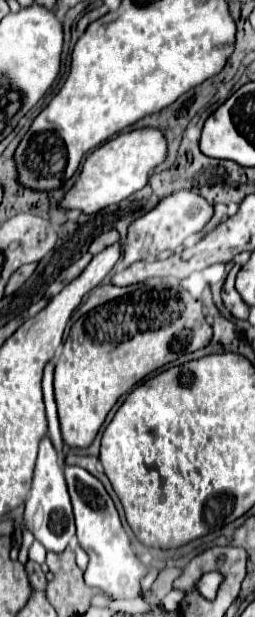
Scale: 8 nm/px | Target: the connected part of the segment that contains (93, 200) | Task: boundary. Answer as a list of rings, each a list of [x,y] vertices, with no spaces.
[[[146,127],[146,129],[134,129],[130,133],[122,133],[116,139],[110,139],[108,143],[100,145],[82,165],[82,173],[74,181],[74,187],[64,193],[58,207],[60,209],[78,209],[86,215],[98,213],[100,209],[120,203],[122,199],[130,197],[138,189],[142,189],[148,181],[150,171],[162,163],[166,157],[166,139],[162,131]]]

